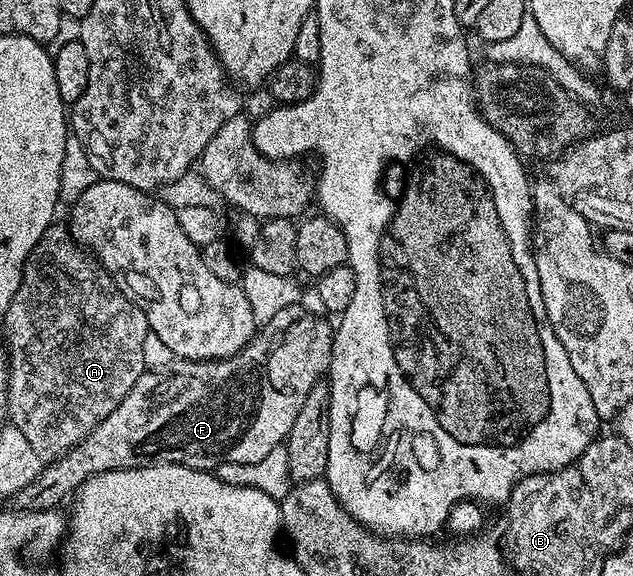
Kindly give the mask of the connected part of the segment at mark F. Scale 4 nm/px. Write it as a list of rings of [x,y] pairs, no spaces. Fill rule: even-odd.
[[[295,305],[280,309],[280,313],[276,313],[276,317],[272,317],[267,323],[261,324],[260,330],[250,340],[250,344],[237,351],[234,355],[228,356],[227,359],[175,361],[165,371],[147,371],[145,375],[140,376],[136,381],[136,385],[132,385],[128,397],[124,397],[124,401],[120,401],[120,405],[116,405],[116,409],[112,409],[112,413],[108,413],[108,417],[104,417],[104,421],[100,421],[100,425],[96,425],[96,429],[92,429],[92,433],[88,433],[88,437],[84,437],[84,441],[76,444],[67,455],[62,455],[55,459],[54,462],[43,466],[38,475],[38,480],[26,487],[16,497],[17,506],[27,511],[48,511],[57,508],[60,505],[58,503],[66,498],[66,500],[69,500],[77,492],[85,479],[91,479],[92,476],[105,471],[123,471],[129,467],[159,467],[162,463],[175,463],[176,465],[191,467],[197,471],[213,472],[216,467],[226,462],[252,465],[254,462],[262,461],[276,446],[285,444],[288,433],[292,429],[296,417],[300,414],[300,408],[304,406],[304,400],[308,398],[308,393],[312,393],[312,385],[319,383],[323,376],[329,372],[333,343],[334,336],[331,324],[329,327],[320,316],[305,311],[302,305]]]

